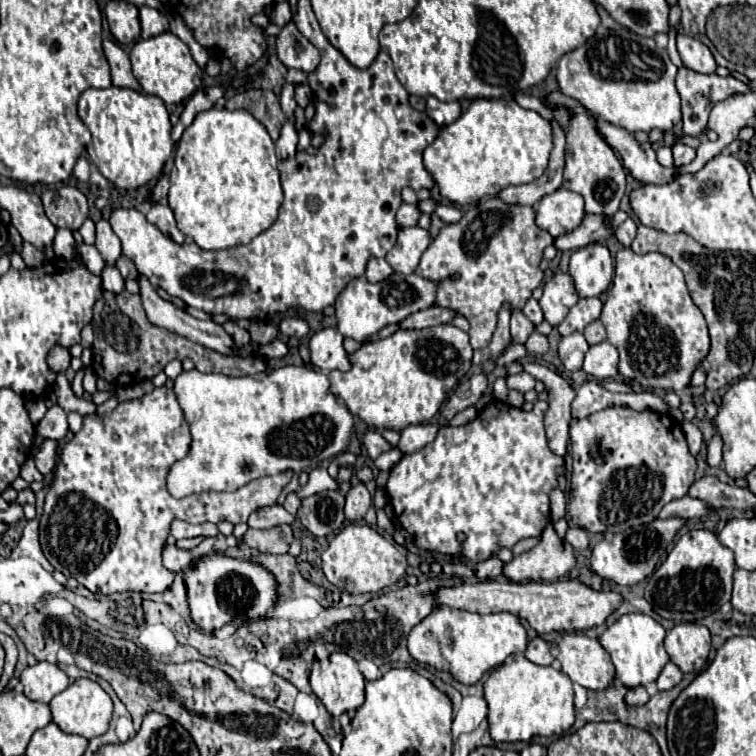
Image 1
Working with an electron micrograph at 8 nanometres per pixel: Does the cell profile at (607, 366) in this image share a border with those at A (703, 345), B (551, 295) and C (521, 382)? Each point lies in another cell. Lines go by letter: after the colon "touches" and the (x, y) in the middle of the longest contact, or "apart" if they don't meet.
A: touches (618, 355)
B: apart
C: apart

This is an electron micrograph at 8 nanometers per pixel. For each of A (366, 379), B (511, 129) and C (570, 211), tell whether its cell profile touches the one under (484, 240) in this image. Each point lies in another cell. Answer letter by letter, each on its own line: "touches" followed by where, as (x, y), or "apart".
A: touches (469, 340)
B: touches (481, 200)
C: touches (541, 227)

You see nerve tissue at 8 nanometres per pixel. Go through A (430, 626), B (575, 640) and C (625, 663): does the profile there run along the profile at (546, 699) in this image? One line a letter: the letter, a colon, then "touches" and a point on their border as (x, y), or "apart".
A: touches (501, 663)
B: touches (566, 674)
C: apart

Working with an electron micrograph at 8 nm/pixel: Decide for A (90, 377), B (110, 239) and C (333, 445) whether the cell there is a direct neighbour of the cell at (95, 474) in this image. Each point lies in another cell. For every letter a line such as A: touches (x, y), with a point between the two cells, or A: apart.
A: apart
B: apart
C: touches (188, 452)

